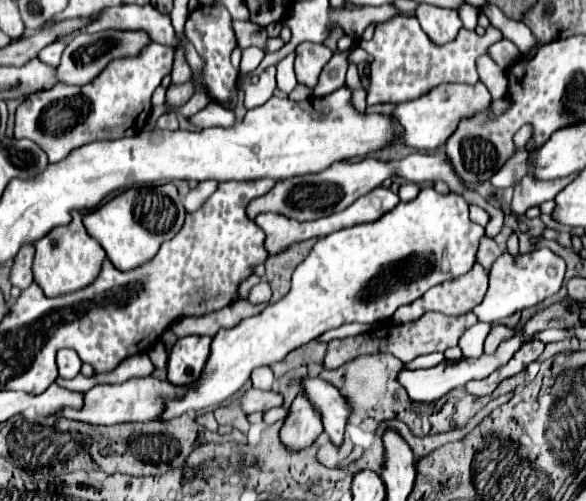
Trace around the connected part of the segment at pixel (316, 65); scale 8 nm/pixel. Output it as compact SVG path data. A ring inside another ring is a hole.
M301 43L295 49L295 75L297 81L307 85L307 87L315 87L317 85L317 77L323 69L323 65L331 59L331 49L327 49L325 45L317 45L317 43Z

